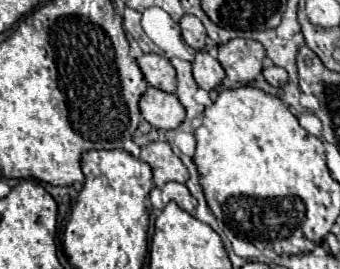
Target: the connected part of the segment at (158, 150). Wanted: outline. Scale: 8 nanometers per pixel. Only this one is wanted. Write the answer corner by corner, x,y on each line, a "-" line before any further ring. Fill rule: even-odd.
152,141
144,145
140,151
140,159
152,167
154,183
158,187
162,187
168,181
176,181
176,183
188,181
188,171
184,163
174,155
168,141

